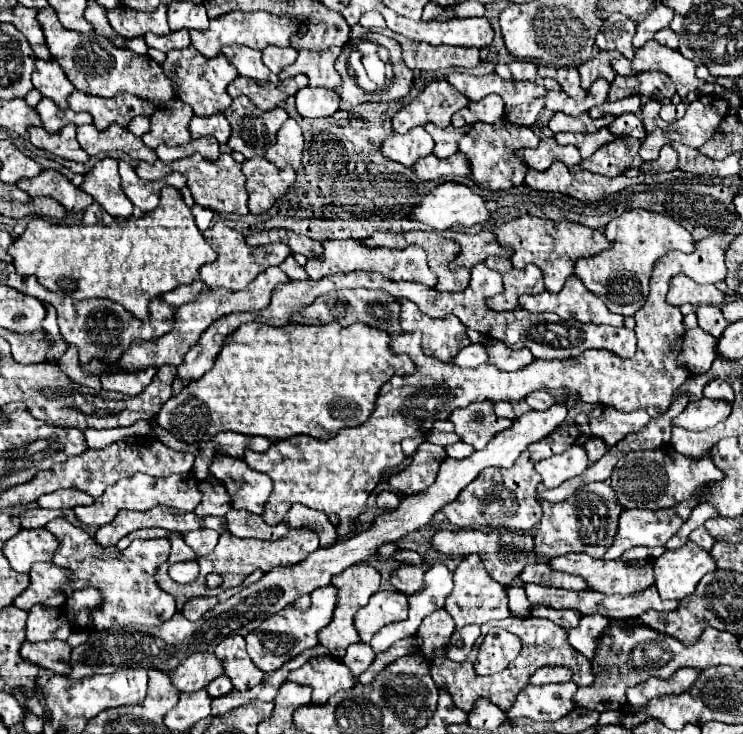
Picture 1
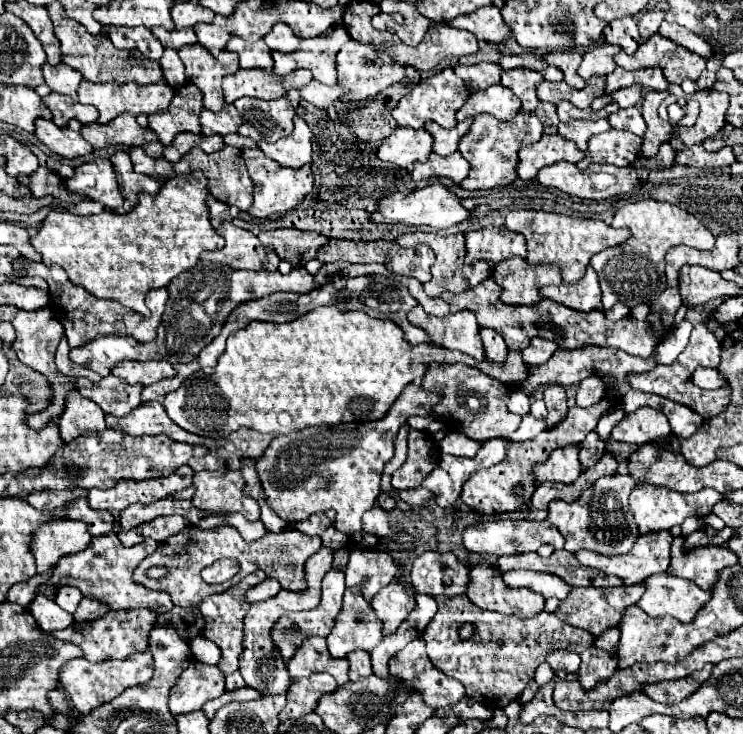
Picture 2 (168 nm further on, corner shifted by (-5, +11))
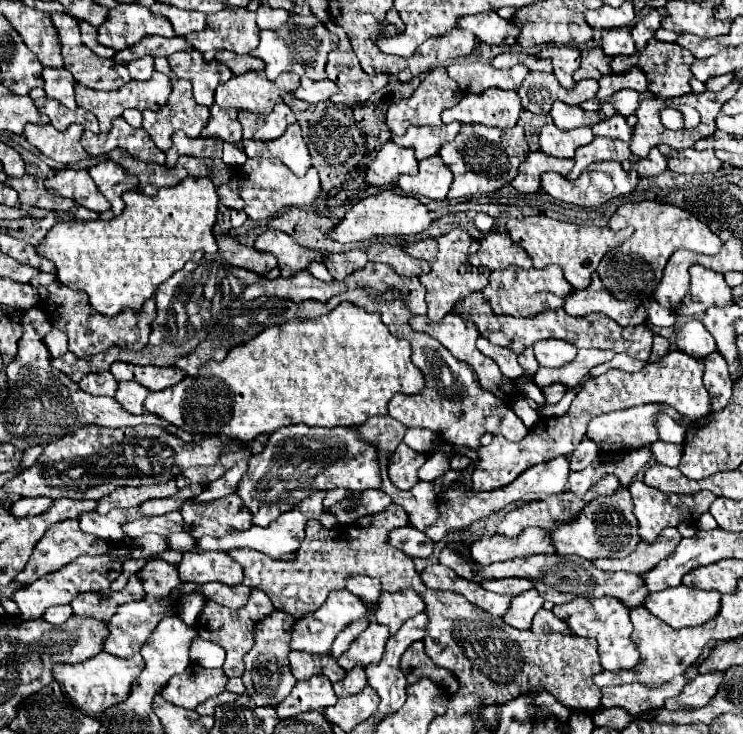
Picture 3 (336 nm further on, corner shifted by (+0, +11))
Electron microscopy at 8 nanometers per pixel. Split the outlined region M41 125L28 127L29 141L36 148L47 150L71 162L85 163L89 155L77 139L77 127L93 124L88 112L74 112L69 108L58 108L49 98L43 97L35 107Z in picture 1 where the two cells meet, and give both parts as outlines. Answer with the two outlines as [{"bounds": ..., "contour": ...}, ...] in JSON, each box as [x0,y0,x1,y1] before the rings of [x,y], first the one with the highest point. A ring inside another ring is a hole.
[{"bounds":[35,97,93,133],"contour":[[[43,97],[35,107],[40,115],[41,126],[50,133],[58,132],[67,124],[83,126],[93,124],[93,116],[88,112],[74,112],[69,108],[58,108],[49,98]]]},{"bounds":[28,124,89,163],"contour":[[[67,124],[58,132],[50,133],[41,125],[28,127],[29,141],[36,148],[47,150],[71,162],[85,163],[89,155],[84,151],[77,139],[77,126]]]}]

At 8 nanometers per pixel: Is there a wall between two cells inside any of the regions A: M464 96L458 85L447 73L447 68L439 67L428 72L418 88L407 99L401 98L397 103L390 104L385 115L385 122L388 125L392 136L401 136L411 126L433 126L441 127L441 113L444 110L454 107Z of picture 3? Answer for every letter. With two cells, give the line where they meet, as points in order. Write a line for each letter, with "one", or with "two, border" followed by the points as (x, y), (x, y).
A: one

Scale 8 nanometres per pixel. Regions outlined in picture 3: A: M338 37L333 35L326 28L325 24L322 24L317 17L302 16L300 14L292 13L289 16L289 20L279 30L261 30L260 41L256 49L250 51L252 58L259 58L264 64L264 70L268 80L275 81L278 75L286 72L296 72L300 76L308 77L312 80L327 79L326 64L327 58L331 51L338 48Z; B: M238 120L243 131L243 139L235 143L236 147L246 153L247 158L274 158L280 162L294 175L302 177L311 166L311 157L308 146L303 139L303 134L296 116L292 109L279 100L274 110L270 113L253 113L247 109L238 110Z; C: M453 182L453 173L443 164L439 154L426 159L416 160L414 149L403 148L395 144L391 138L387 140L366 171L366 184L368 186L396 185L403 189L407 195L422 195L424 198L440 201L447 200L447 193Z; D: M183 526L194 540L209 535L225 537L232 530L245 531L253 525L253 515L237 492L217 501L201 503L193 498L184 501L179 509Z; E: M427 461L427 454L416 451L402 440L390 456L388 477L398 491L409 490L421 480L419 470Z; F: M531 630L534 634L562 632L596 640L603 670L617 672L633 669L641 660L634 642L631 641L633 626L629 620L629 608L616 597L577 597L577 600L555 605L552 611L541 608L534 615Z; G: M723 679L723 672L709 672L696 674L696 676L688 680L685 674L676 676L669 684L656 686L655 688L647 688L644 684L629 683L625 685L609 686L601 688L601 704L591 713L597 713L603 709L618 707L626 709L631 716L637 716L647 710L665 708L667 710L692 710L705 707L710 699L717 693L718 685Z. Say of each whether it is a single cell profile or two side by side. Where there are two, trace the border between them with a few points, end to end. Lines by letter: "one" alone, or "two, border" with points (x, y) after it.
A: one
B: two, border (295, 122), (280, 136), (273, 139), (243, 138)
C: two, border (419, 160), (417, 162), (417, 170), (413, 173), (403, 173), (397, 179), (396, 184)
D: one
E: one
F: two, border (551, 612), (563, 622), (573, 633)
G: two, border (688, 680), (681, 691), (663, 703), (664, 707)

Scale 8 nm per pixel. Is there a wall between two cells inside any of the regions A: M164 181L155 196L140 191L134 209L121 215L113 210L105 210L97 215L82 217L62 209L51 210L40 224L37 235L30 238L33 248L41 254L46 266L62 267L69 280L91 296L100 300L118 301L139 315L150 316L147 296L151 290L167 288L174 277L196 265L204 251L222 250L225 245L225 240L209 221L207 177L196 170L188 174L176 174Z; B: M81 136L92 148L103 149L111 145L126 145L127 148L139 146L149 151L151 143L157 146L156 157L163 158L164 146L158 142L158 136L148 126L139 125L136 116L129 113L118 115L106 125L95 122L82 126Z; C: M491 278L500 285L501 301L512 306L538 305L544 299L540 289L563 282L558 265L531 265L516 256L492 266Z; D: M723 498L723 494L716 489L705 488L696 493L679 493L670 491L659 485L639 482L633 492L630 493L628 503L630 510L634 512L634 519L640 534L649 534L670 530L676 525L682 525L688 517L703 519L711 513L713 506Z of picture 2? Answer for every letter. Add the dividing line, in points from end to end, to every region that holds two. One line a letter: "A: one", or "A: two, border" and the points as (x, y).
A: one
B: one
C: one
D: one

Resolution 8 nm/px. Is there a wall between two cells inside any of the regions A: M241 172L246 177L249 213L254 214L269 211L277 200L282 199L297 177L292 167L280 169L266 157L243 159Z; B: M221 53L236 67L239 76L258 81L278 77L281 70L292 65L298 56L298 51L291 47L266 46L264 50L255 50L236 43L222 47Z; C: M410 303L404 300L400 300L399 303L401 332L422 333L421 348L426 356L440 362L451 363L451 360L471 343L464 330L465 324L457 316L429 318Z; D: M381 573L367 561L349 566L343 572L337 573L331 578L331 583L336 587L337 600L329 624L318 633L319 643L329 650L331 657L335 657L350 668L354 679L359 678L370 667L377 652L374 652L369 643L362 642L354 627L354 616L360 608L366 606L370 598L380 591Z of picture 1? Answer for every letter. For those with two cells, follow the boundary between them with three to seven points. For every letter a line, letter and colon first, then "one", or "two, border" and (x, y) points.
A: one
B: two, border (261, 50), (263, 63), (272, 76)
C: one
D: two, border (361, 641), (352, 643), (345, 650), (342, 659)

